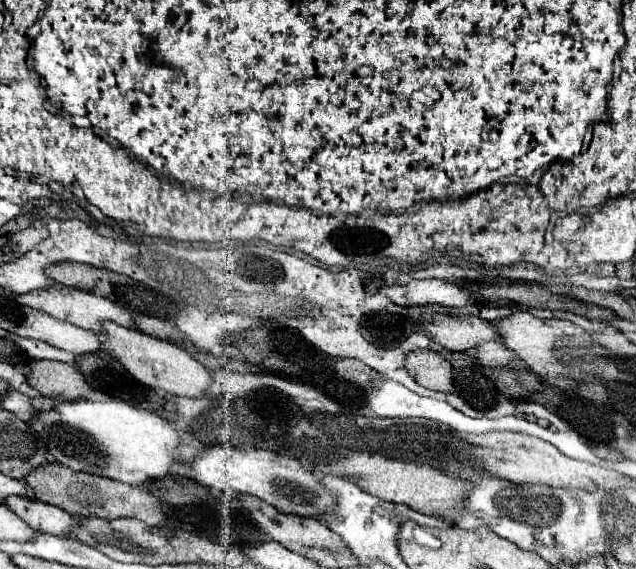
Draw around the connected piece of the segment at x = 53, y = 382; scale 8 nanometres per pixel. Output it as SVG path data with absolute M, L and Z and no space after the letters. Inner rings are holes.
M33 360L27 366L27 384L37 388L43 396L75 400L87 398L91 392L87 382L83 382L83 374L79 374L71 364L55 360Z

